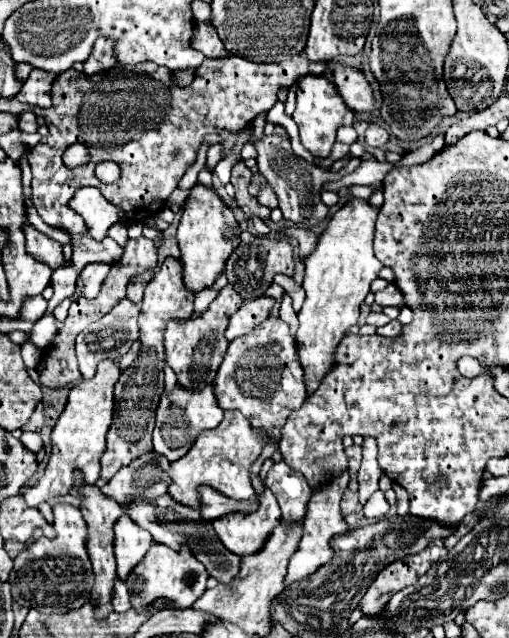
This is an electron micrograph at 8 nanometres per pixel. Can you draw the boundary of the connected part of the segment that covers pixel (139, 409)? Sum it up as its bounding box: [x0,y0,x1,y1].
[101,257,193,481]

